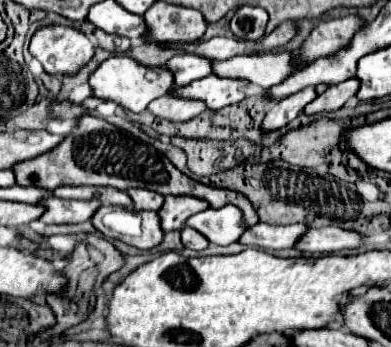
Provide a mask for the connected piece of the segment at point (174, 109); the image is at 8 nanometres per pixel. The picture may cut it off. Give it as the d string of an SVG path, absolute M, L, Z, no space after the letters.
M164 95L154 99L148 109L162 119L184 123L198 117L206 107L204 103L190 103L188 99L172 99L172 95Z

